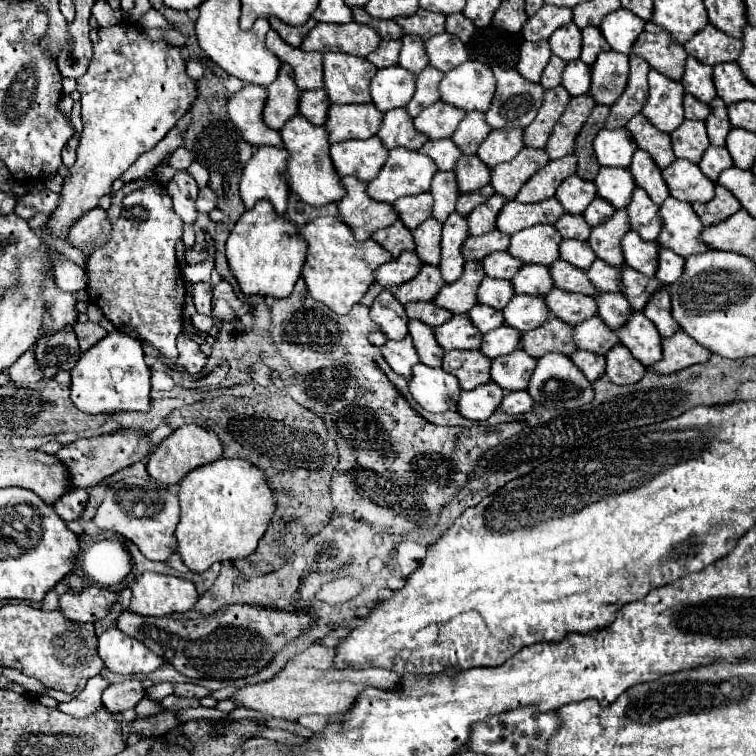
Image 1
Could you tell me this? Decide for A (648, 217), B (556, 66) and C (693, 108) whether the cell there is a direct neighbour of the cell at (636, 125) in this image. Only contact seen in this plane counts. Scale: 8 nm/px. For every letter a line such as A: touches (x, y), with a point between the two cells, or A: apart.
A: apart
B: apart
C: apart

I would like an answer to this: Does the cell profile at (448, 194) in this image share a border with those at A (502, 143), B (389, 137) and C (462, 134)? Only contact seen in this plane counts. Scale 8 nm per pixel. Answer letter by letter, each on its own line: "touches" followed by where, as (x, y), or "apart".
A: apart
B: apart
C: apart

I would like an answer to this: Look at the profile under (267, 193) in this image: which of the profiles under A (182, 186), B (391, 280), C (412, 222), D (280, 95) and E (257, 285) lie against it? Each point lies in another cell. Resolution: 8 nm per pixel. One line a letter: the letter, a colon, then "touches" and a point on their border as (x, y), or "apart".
A: apart
B: apart
C: apart
D: apart
E: touches (269, 204)

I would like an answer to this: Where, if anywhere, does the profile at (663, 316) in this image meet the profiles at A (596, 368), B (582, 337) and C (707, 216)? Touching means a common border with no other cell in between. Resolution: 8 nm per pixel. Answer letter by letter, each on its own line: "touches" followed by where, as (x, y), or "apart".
A: apart
B: apart
C: apart

